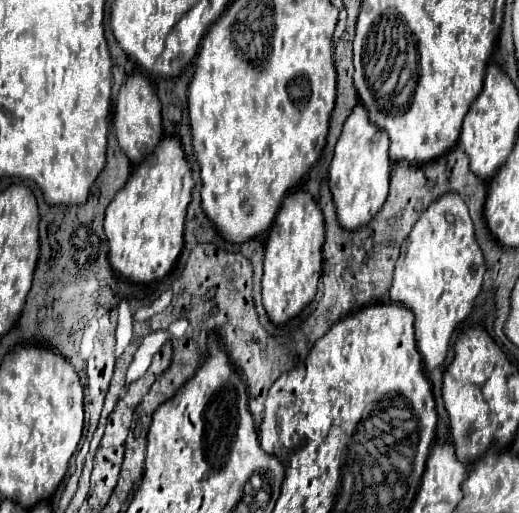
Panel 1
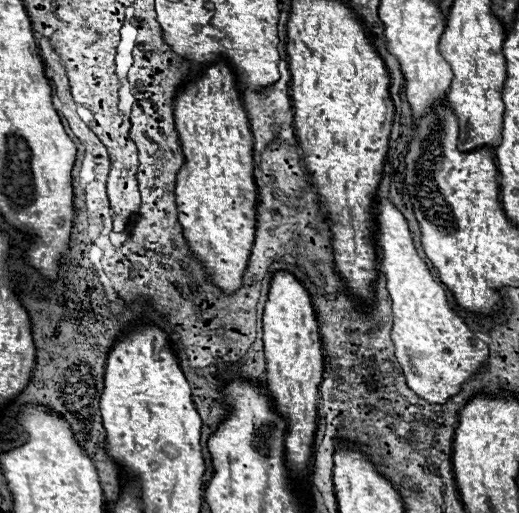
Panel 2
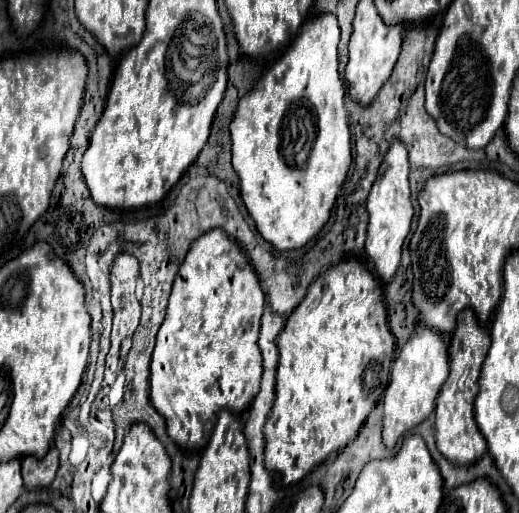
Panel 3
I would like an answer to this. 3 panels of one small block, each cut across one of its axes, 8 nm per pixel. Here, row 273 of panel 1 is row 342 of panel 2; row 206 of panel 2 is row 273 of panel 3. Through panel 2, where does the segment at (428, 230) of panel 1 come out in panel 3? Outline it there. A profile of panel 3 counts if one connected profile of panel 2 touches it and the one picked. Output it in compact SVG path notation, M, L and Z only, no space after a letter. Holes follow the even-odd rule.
M396 140L380 170L376 176L376 182L372 184L370 196L368 196L368 238L366 238L366 252L368 256L374 260L376 272L382 278L384 284L388 284L392 280L392 276L396 274L400 260L402 260L402 244L404 238L410 230L412 218L414 218L414 208L410 202L410 184L408 184L408 150L406 146L402 146L400 140Z

